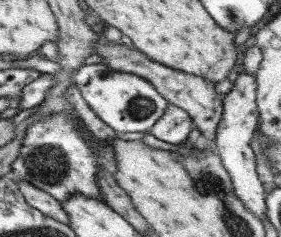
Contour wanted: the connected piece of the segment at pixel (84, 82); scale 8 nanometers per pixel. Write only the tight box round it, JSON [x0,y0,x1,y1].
[72,64,167,132]

